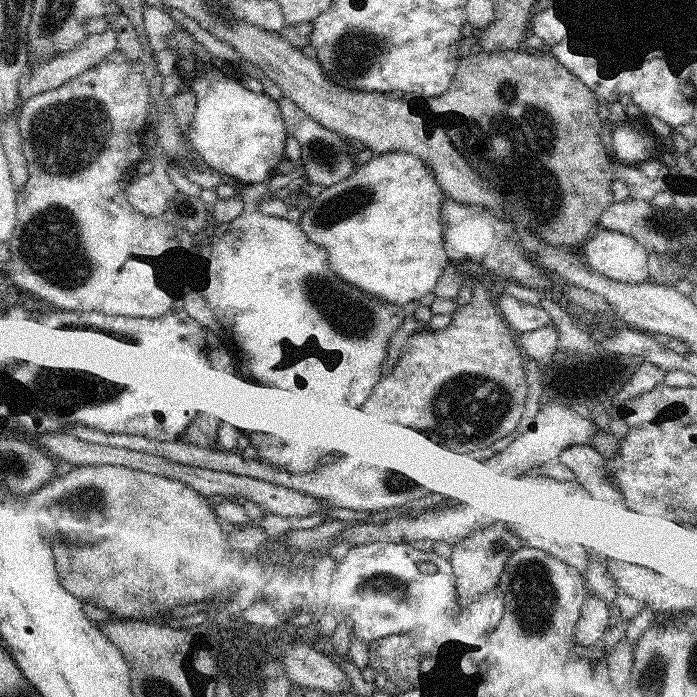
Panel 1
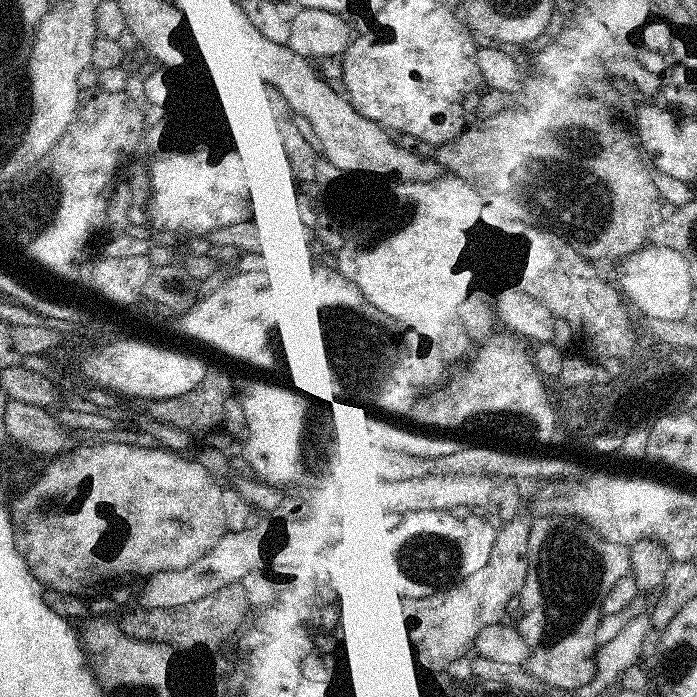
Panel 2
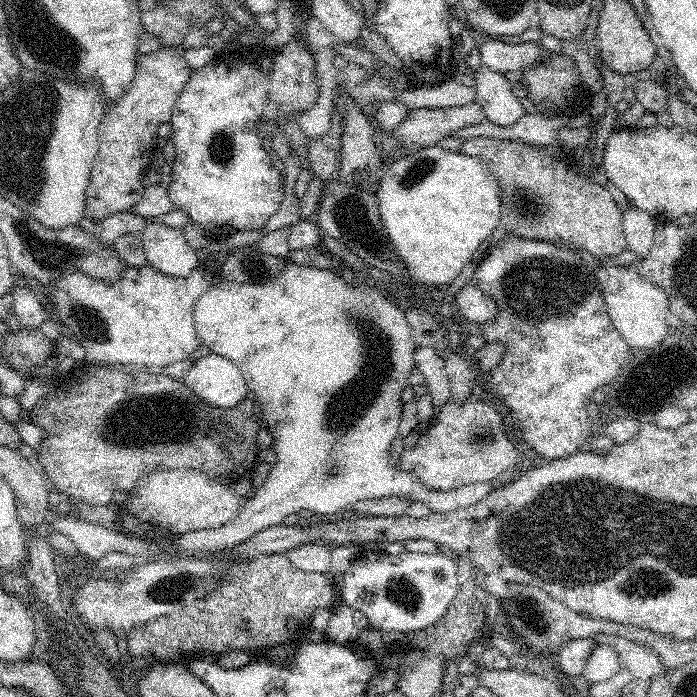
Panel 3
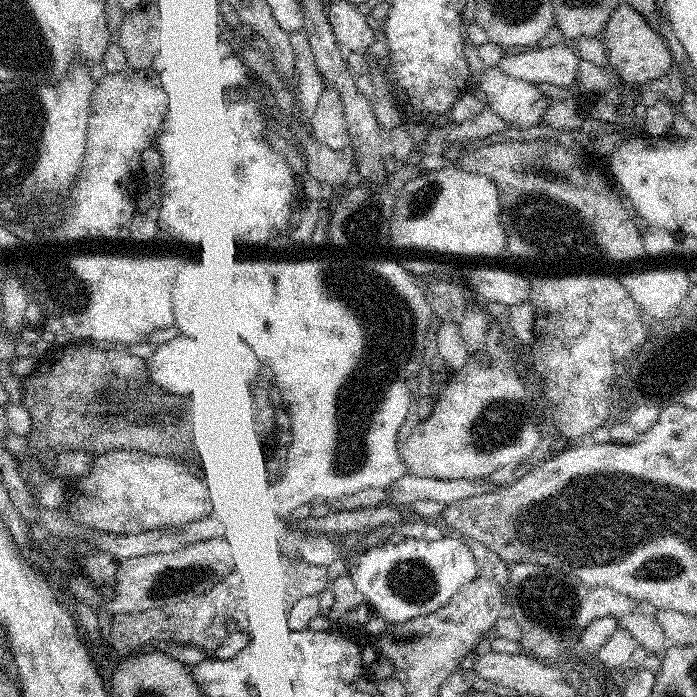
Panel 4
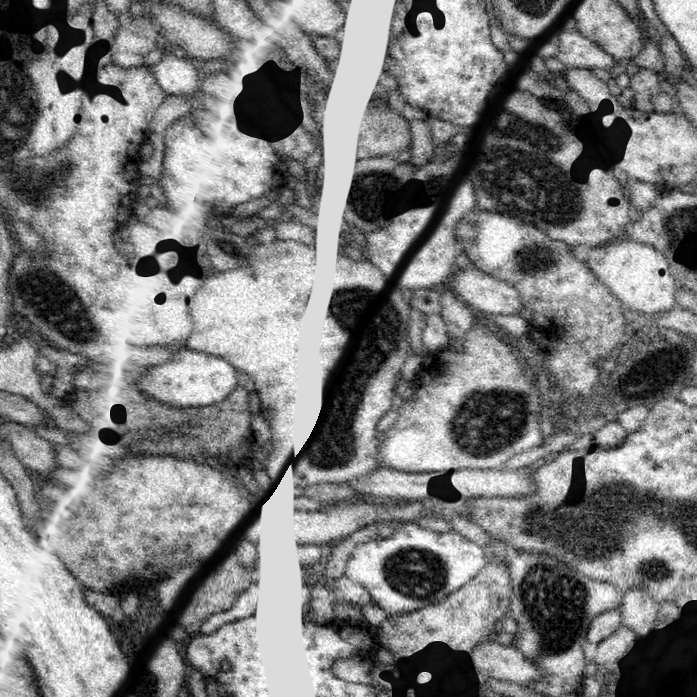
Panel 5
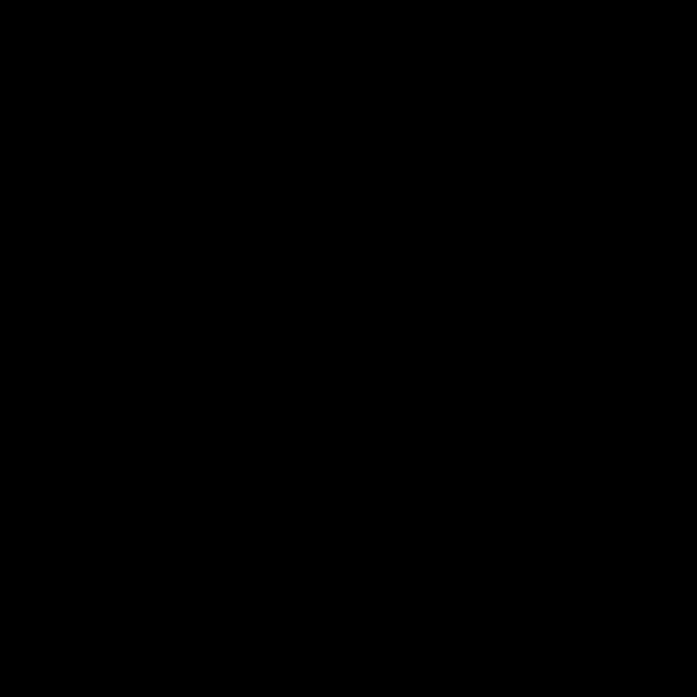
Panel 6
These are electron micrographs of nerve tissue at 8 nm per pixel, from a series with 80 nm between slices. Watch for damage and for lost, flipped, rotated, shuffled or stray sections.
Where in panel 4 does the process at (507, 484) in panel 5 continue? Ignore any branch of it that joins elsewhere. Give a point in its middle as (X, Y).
(407, 490)

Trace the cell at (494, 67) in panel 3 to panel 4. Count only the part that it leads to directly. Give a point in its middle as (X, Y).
(559, 65)

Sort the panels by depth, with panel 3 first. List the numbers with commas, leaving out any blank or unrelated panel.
3, 4, 5, 2, 1

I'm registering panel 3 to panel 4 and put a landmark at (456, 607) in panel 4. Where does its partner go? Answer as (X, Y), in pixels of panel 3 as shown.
(448, 616)

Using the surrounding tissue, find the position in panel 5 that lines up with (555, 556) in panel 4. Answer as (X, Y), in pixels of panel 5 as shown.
(554, 557)

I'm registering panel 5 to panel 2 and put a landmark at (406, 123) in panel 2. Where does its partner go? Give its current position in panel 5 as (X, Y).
(438, 111)

